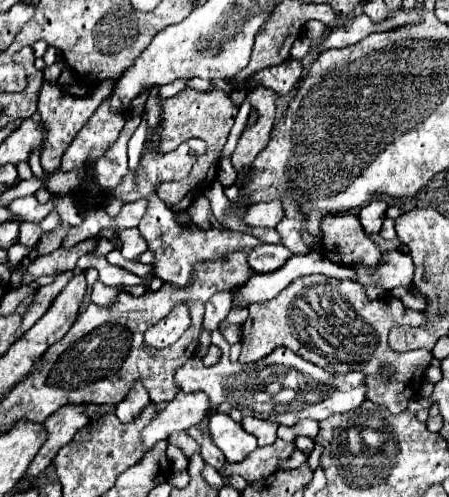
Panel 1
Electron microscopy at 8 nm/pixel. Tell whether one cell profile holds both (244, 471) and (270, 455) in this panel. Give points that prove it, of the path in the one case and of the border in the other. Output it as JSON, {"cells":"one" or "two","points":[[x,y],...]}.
{"cells":"one","points":[[255,459]]}

